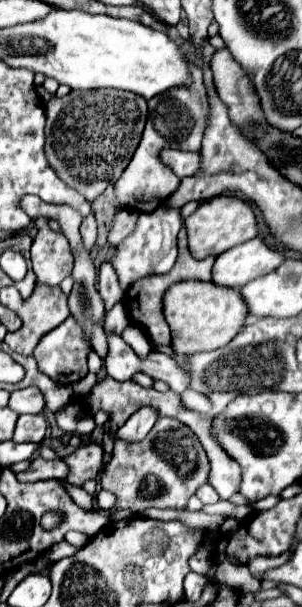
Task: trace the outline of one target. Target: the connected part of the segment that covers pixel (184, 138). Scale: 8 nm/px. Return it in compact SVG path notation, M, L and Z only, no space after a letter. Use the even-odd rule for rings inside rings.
M191 65L193 83L191 89L171 89L171 93L163 93L149 101L149 117L141 137L141 143L123 171L123 175L113 183L115 197L121 207L159 207L169 195L171 189L177 187L177 175L159 161L161 149L179 149L179 151L201 151L203 133L209 121L209 97L203 83L203 71L197 65ZM189 125L191 131L189 131Z

